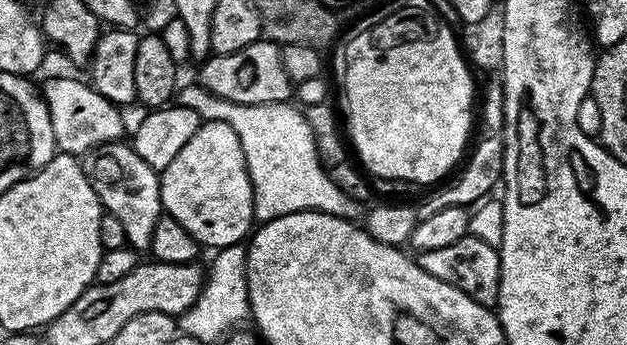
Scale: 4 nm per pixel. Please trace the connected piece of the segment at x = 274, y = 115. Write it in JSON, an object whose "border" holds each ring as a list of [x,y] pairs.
{"border":[[[192,86],[180,88],[180,106],[195,109],[202,120],[223,121],[231,125],[235,133],[239,133],[253,182],[253,214],[258,220],[283,217],[292,211],[325,211],[350,221],[360,220],[366,214],[366,204],[343,194],[339,185],[335,185],[332,174],[321,166],[311,125],[307,125],[304,110],[300,106],[287,102],[248,107],[226,99],[216,99],[201,86]]]}

